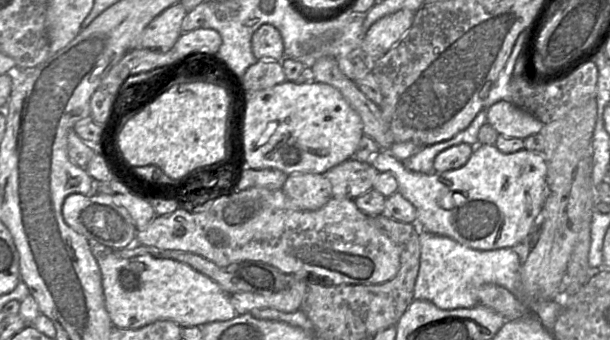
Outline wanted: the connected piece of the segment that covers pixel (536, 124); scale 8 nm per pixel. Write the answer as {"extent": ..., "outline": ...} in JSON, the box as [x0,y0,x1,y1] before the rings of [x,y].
{"extent":[487,100,544,139],"outline":[[[506,100],[489,107],[487,124],[499,135],[520,139],[540,133],[544,126],[537,118]]]}

